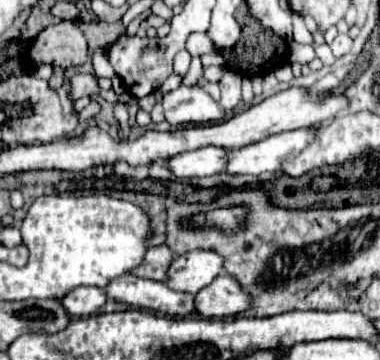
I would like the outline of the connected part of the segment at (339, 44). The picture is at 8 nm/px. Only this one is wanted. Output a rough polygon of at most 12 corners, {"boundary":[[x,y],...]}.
{"boundary":[[345,33],[333,39],[331,43],[333,55],[341,55],[351,51],[351,37]]}

